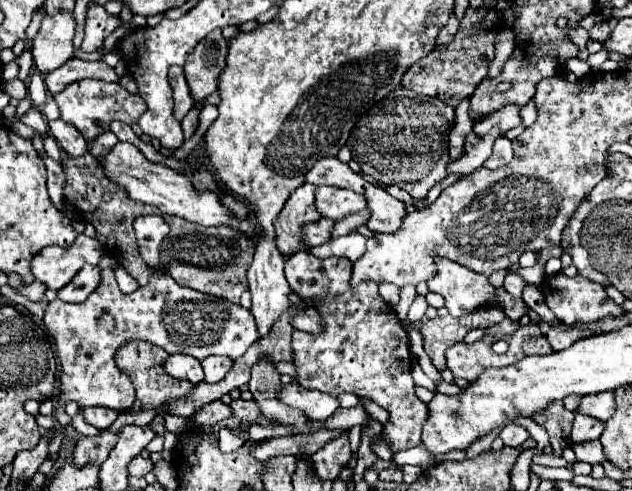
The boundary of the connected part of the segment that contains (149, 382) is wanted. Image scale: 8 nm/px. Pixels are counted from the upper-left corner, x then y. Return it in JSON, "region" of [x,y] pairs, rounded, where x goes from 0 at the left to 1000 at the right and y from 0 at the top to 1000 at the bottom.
{"region":[[[203,692],[184,717],[184,745],[209,774],[209,782],[215,790],[215,811],[225,819],[225,835],[250,835],[259,847],[263,847],[263,819],[275,815],[275,811],[288,811],[288,807],[301,802],[301,794],[307,790],[307,782],[301,782],[297,774],[266,770],[266,762],[259,762],[256,741],[259,741],[263,725],[266,721],[259,713],[253,713],[244,701],[225,697],[225,692]]]}

